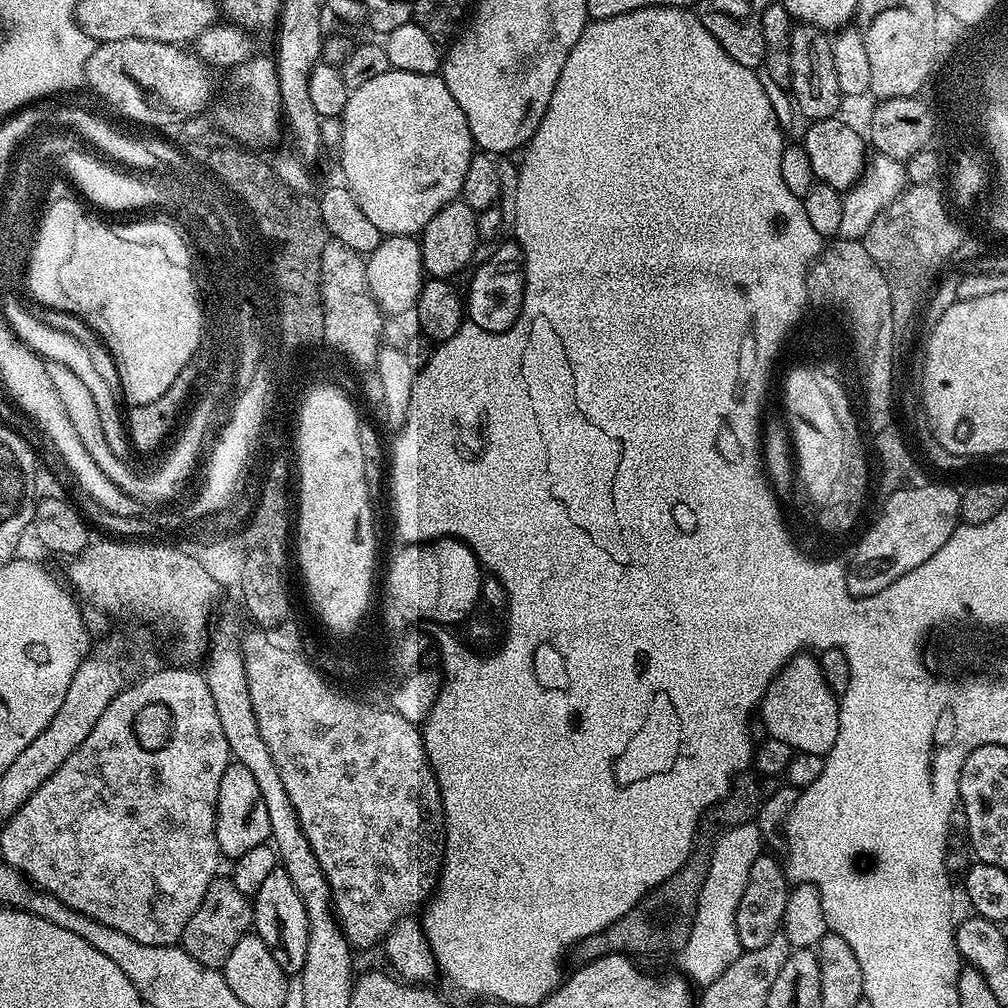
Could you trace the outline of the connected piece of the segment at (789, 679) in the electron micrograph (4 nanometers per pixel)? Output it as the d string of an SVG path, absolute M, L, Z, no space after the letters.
M801 654L795 656L770 682L760 701L758 716L769 736L786 742L796 752L825 757L838 738L840 700L826 682L819 659L812 654Z

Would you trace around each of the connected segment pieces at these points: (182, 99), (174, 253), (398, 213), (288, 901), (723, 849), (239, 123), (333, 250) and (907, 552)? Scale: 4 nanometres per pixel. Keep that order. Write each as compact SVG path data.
M118 38L114 42L97 43L84 71L87 87L92 87L114 111L121 112L136 124L153 124L156 128L183 125L199 117L200 111L212 100L212 75L213 69L198 58L195 51L178 44L154 42L146 38Z
M64 201L52 207L51 215L48 215L47 224L44 226L44 234L40 239L40 246L37 248L35 264L32 266L33 292L36 292L40 300L48 301L48 304L55 304L58 308L63 308L65 312L76 315L78 319L84 320L96 331L99 340L108 347L108 353L114 358L118 370L118 388L123 399L125 401L128 399L129 405L154 402L154 398L162 398L162 394L170 390L170 382L174 382L174 378L182 374L184 368L191 365L192 358L198 350L200 342L198 306L200 304L197 296L190 293L194 290L192 283L195 277L186 269L187 259L184 248L176 244L173 236L156 236L156 232L144 232L144 228L125 228L122 222L107 224L106 221L95 220L94 217L96 216L86 214L85 208L77 208L74 204Z
M390 70L386 74L378 74L378 78L349 91L342 119L344 133L338 155L340 155L340 168L344 171L343 183L354 194L354 198L358 198L358 206L362 206L362 214L366 214L366 218L370 218L370 222L374 222L374 226L378 226L381 234L384 236L416 236L424 231L430 218L434 218L434 214L438 214L438 210L442 210L442 206L446 206L459 197L462 182L466 182L466 170L470 170L474 145L470 126L466 122L466 114L462 114L462 106L458 106L458 102L454 102L454 94L450 94L443 75L427 76L426 74L410 74L395 70Z
M277 866L262 882L262 890L254 897L254 932L266 942L270 954L274 954L274 962L286 974L298 974L304 969L306 962L306 946L308 945L308 919L302 898L298 890L294 890L294 882L290 882L290 874L286 874L283 866Z
M755 823L729 828L721 831L719 836L720 841L714 846L711 845L710 848L712 857L706 874L706 882L702 882L702 894L698 894L696 911L691 913L690 931L687 940L682 945L684 953L680 956L680 964L684 967L683 975L688 977L693 985L700 984L699 986L707 986L710 982L714 982L714 978L718 978L726 969L734 966L734 962L740 957L742 949L738 942L736 911L738 902L742 898L742 890L746 890L746 878L750 878L750 866L754 866L754 862L762 855L762 848L760 848L762 837Z
M253 55L245 64L237 64L231 69L232 94L228 105L220 112L220 124L233 136L233 141L260 144L263 140L276 140L282 128L282 111L279 96L279 78L276 61L271 55Z
M329 239L328 244L330 254L322 254L326 262L320 263L320 301L328 310L329 337L337 343L349 365L371 369L382 347L385 313L381 312L368 288L365 257L343 242Z
M916 484L900 488L896 493L883 501L884 509L880 517L864 532L864 537L856 544L852 552L852 561L847 561L846 575L848 577L848 592L855 596L873 596L878 590L886 590L890 582L902 578L902 574L910 574L926 558L931 558L946 546L946 538L954 534L954 530L961 523L960 492L952 489L948 484Z

